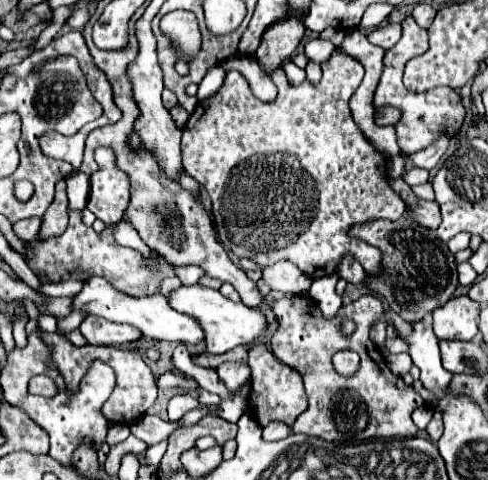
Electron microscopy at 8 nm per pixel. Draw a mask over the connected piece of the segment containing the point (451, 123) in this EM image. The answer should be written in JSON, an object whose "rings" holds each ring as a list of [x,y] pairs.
{"rings":[[[407,17],[403,23],[403,37],[399,39],[399,43],[391,49],[385,51],[385,69],[383,75],[379,79],[375,97],[373,97],[373,107],[375,111],[379,111],[381,107],[395,107],[399,111],[403,111],[403,119],[399,119],[399,123],[395,123],[395,131],[397,131],[397,143],[401,153],[411,155],[415,151],[421,151],[425,147],[429,147],[431,143],[435,143],[435,139],[439,139],[439,135],[447,135],[449,139],[455,139],[461,133],[461,125],[465,121],[465,107],[461,105],[461,97],[455,93],[455,89],[431,89],[424,93],[413,93],[405,89],[401,77],[403,77],[403,67],[405,63],[414,57],[423,55],[429,47],[427,41],[427,31],[421,29],[413,17]]]}

